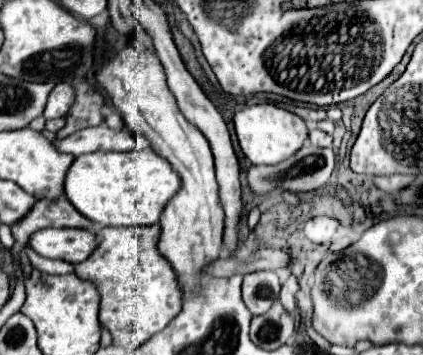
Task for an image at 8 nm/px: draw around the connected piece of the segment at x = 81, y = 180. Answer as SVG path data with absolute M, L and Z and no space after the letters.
M150 147L128 153L88 153L78 155L70 165L64 181L68 201L86 219L100 227L154 225L162 207L178 191L180 177Z

